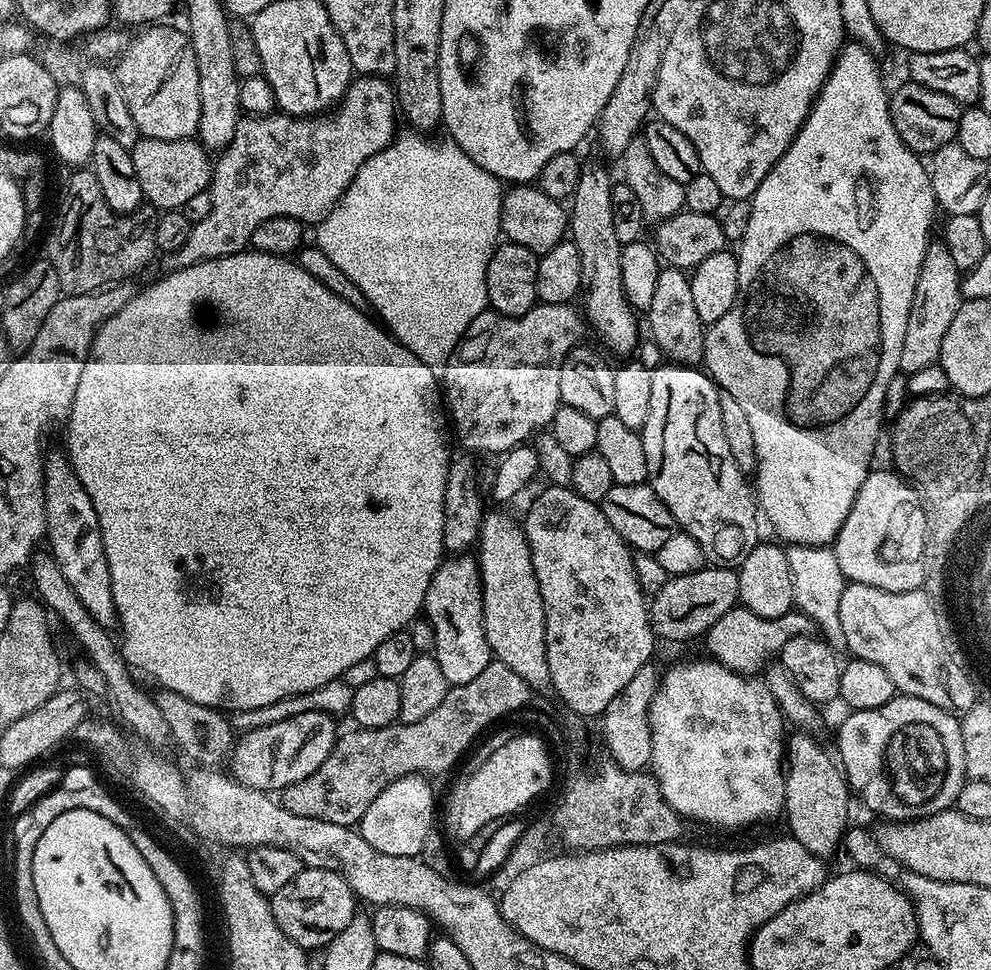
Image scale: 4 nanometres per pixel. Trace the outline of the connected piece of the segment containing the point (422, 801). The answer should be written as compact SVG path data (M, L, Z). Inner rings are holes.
M423 775L403 776L386 786L374 802L370 802L366 814L362 814L358 830L374 850L382 850L382 854L395 856L419 857L424 849L426 838L434 830L432 815L436 812L436 800L432 797L432 788Z

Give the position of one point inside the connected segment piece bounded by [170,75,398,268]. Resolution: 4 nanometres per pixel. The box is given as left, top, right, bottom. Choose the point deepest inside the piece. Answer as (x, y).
(295, 166)

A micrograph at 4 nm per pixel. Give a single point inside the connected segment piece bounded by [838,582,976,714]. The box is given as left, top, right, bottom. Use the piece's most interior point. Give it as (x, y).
(899, 631)

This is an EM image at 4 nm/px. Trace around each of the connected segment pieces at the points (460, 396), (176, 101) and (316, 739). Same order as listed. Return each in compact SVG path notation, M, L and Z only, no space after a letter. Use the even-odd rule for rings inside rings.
M537 303L536 307L531 308L529 312L521 316L503 316L501 312L485 310L482 314L478 314L478 318L474 318L474 322L470 322L466 334L460 340L460 345L456 347L454 354L448 359L448 363L442 369L442 396L446 401L447 415L450 417L450 428L454 433L455 439L456 436L460 439L462 447L469 448L472 452L496 452L495 454L503 454L512 448L521 447L525 442L531 441L537 433L551 425L554 414L562 406L560 391L558 390L558 370L562 370L562 362L566 358L568 351L577 347L583 341L580 339L584 336L582 329L572 328L572 307L571 303Z
M164 26L145 27L141 36L131 37L128 47L114 64L116 84L122 90L122 98L126 98L126 106L130 106L130 118L134 118L134 126L141 137L186 140L197 135L196 127L200 117L198 62L194 58L187 31L160 27Z
M313 710L294 714L270 726L252 726L244 737L241 735L232 745L232 779L254 790L280 794L284 789L294 786L294 782L310 778L310 774L314 774L314 770L318 770L322 762L330 758L336 745L338 729L332 720L335 720L333 713Z

